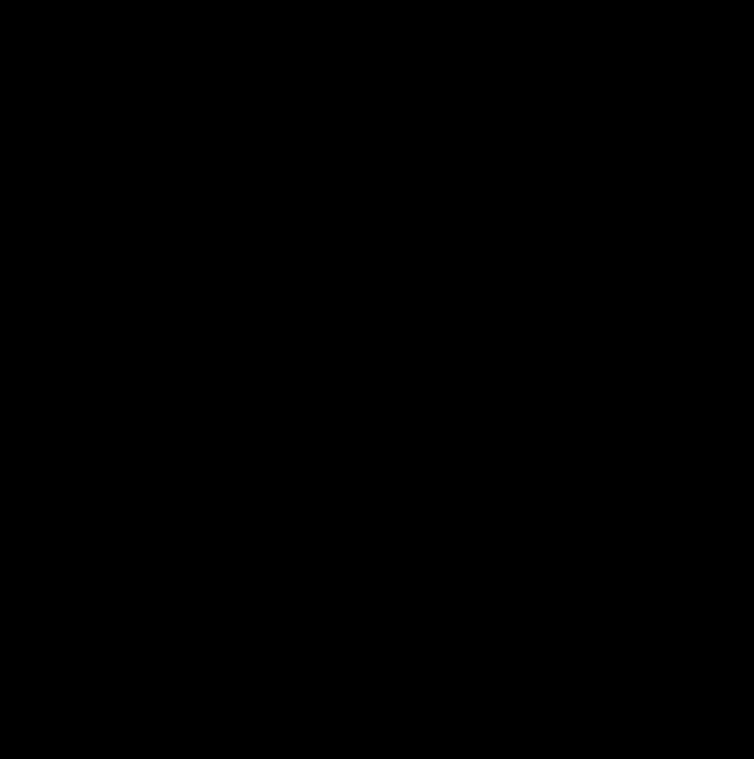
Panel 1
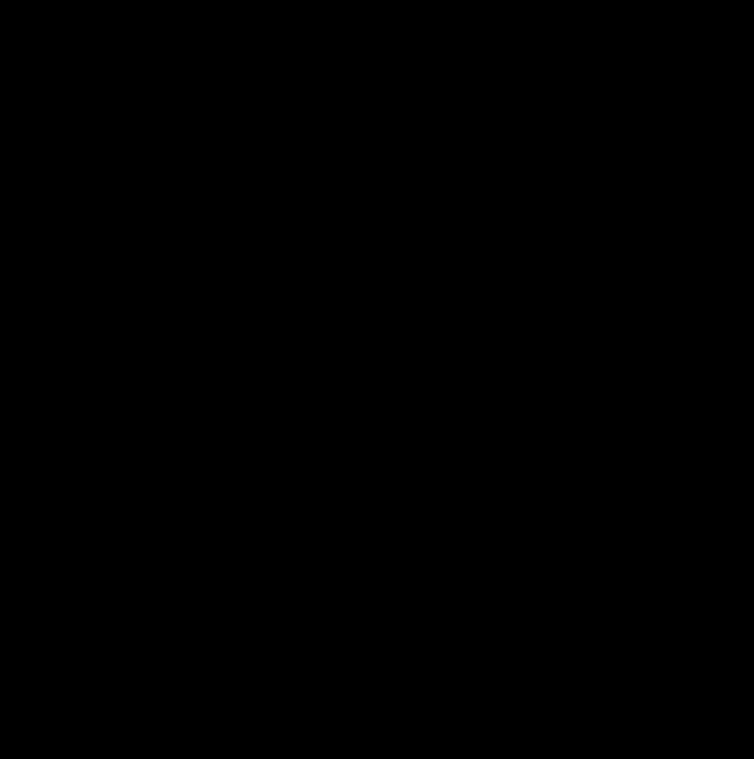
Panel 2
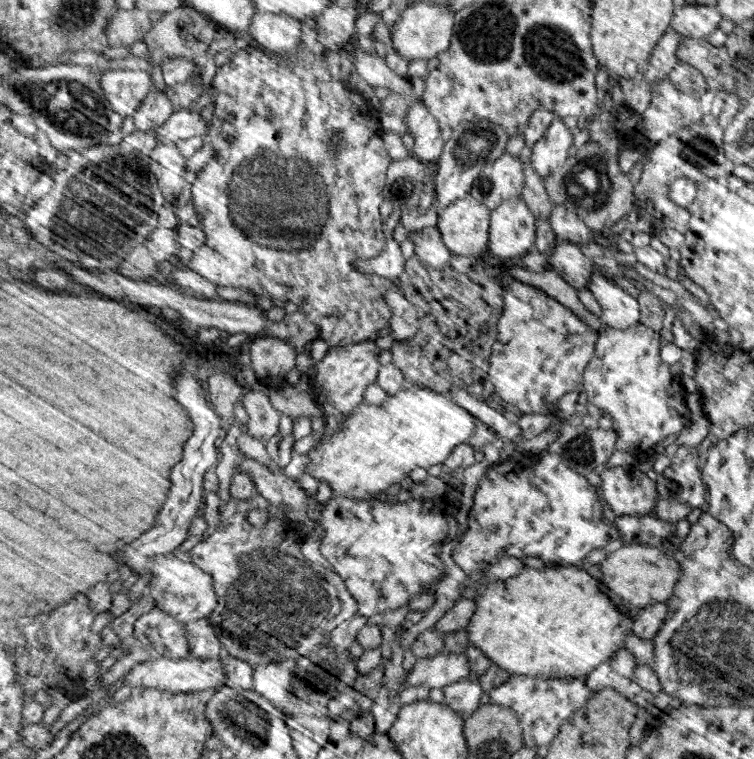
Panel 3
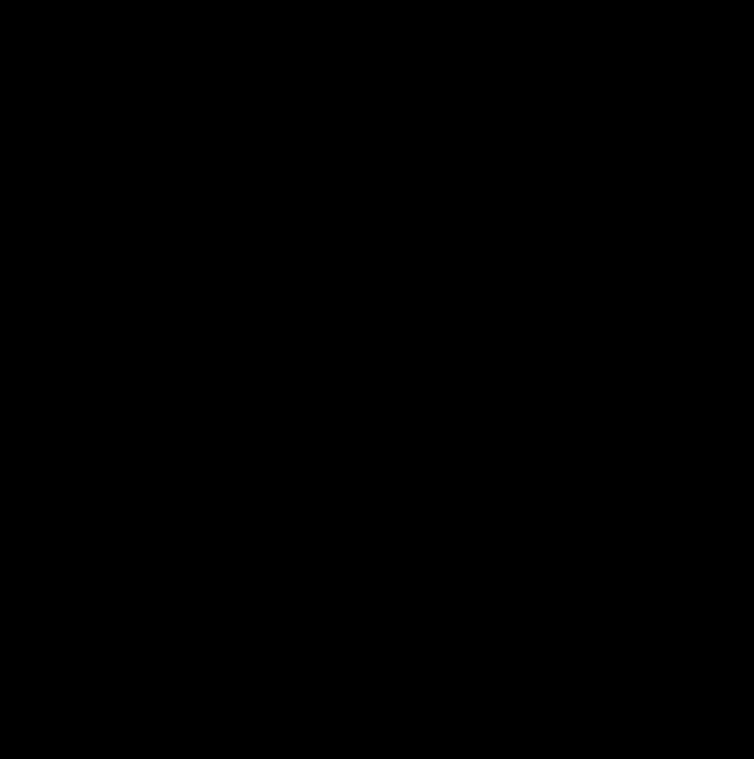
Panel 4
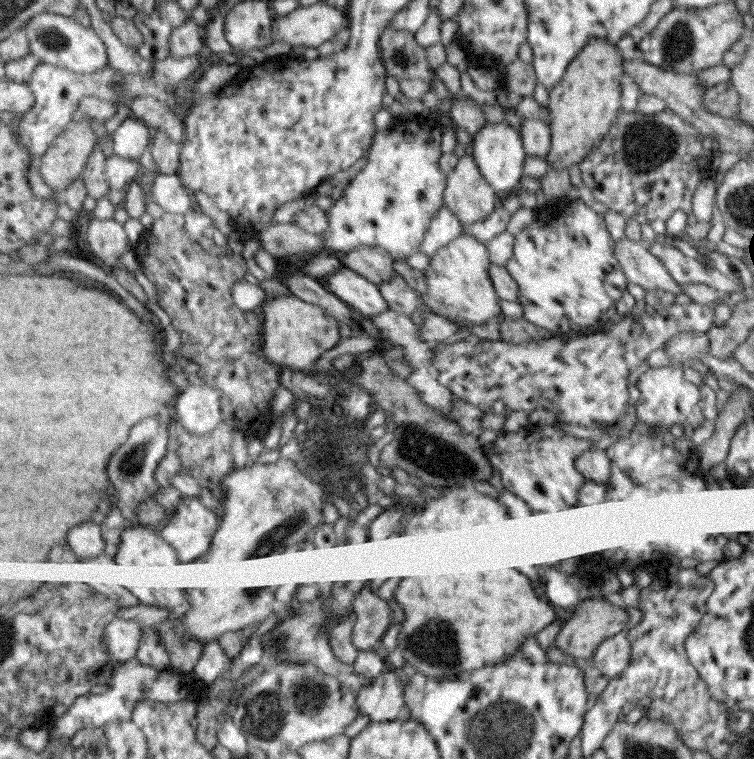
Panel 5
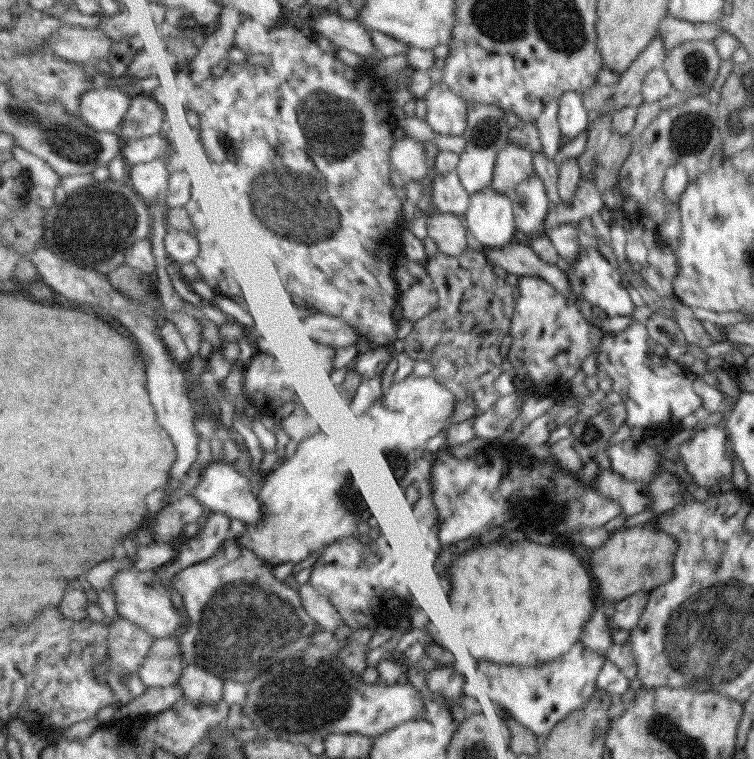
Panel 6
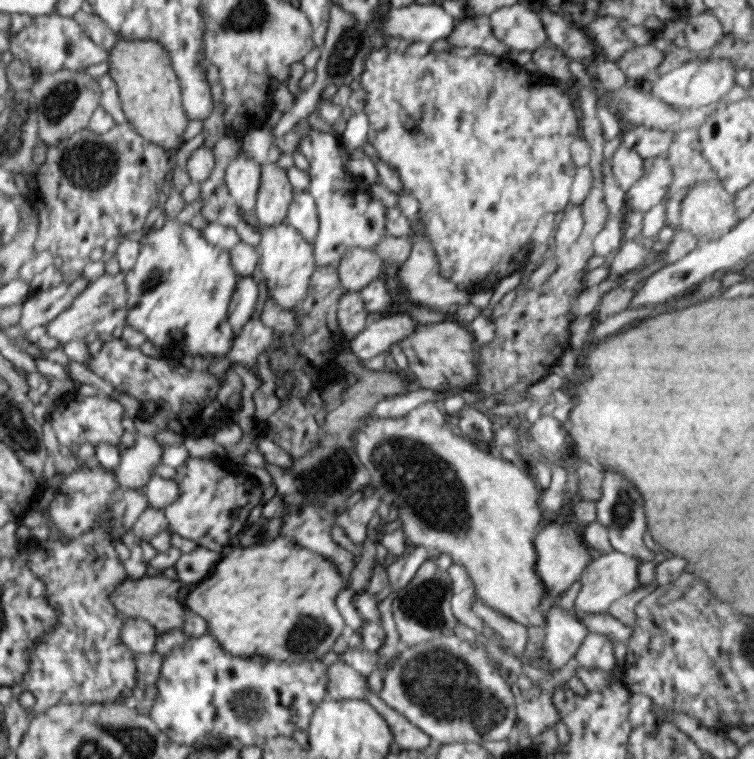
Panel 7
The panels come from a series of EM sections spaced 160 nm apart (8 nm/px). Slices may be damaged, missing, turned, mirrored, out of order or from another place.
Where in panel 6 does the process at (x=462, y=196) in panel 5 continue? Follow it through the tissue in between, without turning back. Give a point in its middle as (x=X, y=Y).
(x=515, y=163)

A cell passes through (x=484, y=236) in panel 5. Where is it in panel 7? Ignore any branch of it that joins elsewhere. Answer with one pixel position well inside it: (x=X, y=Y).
(x=219, y=209)

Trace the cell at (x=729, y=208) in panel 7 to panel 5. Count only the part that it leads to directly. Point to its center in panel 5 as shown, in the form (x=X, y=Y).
(x=68, y=158)

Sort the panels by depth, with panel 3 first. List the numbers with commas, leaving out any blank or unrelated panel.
3, 6, 7, 5

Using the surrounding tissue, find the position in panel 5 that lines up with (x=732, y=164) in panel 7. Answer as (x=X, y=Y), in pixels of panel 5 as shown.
(x=36, y=131)

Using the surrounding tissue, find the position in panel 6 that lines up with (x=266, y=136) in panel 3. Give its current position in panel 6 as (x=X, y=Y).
(x=268, y=144)

